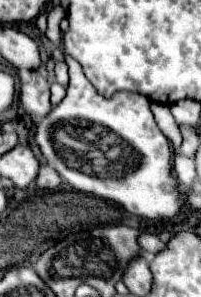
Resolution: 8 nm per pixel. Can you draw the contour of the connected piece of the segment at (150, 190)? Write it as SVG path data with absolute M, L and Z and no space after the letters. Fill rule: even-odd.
M64 56L70 77L68 97L42 119L36 131L46 161L62 175L64 185L112 201L136 217L152 221L176 217L184 199L172 173L170 141L158 129L150 101L138 93L114 93L112 99L104 99L82 75L80 64Z

